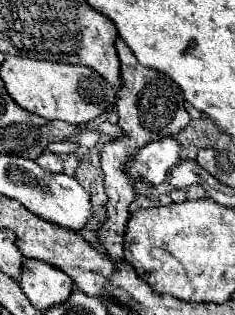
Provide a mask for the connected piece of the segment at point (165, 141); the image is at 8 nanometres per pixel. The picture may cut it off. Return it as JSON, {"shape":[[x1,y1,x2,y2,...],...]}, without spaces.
{"shape":[[163,137,137,149,133,157,123,165,123,171,129,179,145,181,155,187,167,177,169,169,179,163,179,151,181,145,175,139]]}

